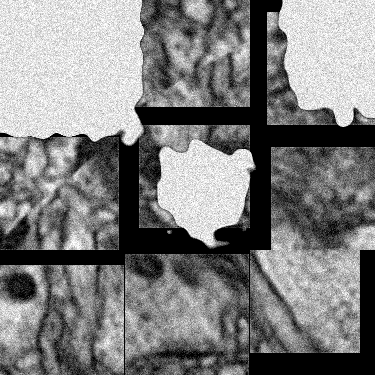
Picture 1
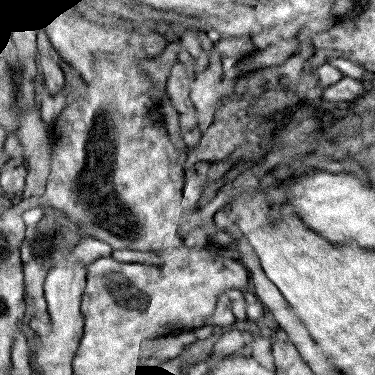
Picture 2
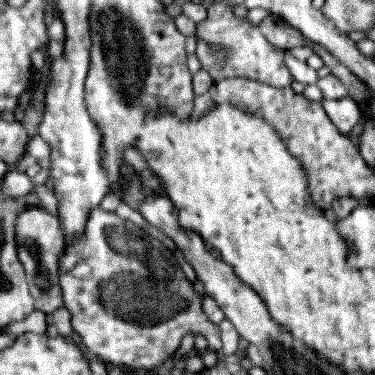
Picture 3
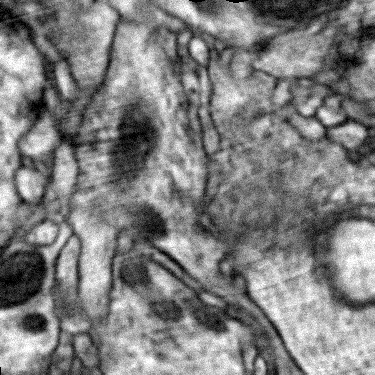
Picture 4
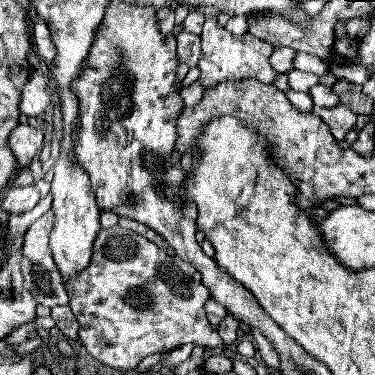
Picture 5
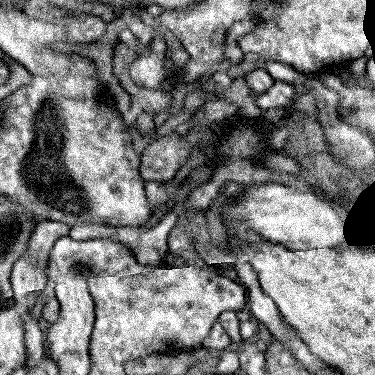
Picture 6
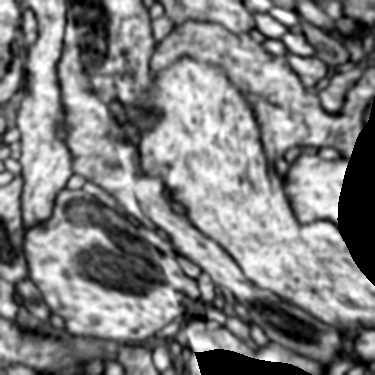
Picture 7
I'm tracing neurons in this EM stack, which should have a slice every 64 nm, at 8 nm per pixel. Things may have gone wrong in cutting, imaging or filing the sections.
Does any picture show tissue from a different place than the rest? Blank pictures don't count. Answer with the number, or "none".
none

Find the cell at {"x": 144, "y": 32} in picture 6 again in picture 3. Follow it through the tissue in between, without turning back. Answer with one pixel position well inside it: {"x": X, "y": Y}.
{"x": 198, "y": 12}

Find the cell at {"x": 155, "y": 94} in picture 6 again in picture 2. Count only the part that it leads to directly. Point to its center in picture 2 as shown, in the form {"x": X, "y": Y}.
{"x": 177, "y": 87}

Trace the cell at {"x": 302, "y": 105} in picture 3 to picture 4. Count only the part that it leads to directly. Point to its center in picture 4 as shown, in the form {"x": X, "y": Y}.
{"x": 322, "y": 182}

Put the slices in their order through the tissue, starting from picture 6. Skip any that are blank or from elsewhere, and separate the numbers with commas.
6, 2, 1, 4, 5, 7, 3

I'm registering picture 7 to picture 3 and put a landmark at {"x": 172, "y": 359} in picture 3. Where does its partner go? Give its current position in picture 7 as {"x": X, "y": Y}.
{"x": 172, "y": 327}

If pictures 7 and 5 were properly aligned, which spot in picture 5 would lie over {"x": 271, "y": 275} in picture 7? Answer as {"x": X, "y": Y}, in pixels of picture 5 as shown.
{"x": 304, "y": 323}

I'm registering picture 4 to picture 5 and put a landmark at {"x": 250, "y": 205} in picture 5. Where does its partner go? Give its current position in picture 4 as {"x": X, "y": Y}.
{"x": 274, "y": 246}

